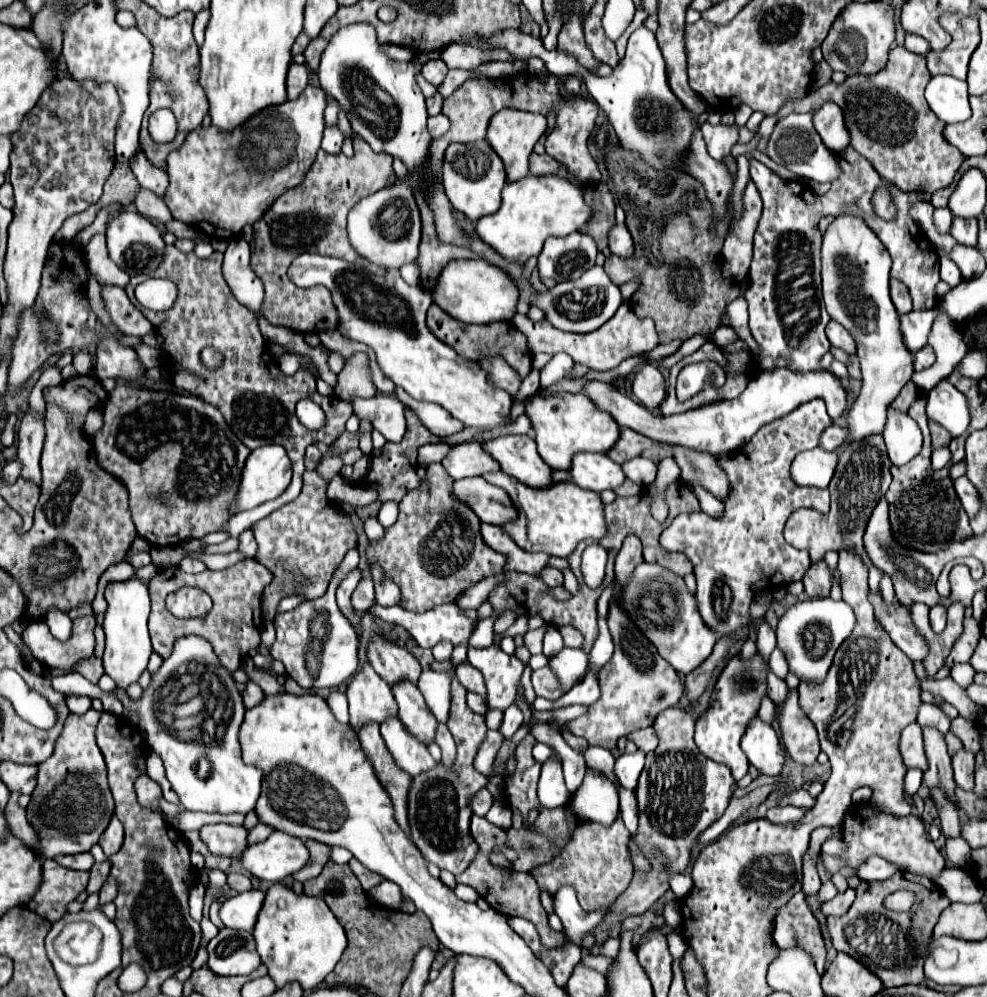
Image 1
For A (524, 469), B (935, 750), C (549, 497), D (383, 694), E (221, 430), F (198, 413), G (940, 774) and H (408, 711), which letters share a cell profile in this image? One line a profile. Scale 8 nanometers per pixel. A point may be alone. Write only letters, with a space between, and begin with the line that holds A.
A
B G
C
D
E F
H

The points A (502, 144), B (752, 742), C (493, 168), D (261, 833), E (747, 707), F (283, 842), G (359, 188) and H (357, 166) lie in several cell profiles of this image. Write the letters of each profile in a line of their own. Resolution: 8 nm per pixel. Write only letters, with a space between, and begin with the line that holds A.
A
B
C
D
E
F
G H

